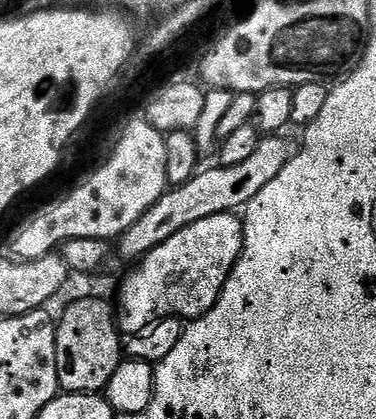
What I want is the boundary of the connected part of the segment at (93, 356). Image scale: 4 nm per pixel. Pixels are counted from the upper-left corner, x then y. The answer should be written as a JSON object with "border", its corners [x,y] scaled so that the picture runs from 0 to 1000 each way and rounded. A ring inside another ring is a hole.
{"border":[[[207,711],[149,768],[149,888],[157,924],[181,940],[271,940],[298,888],[330,859],[330,797],[303,771],[303,740],[271,711]]]}

